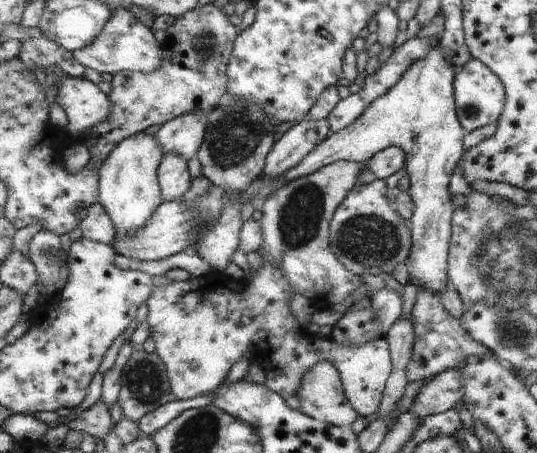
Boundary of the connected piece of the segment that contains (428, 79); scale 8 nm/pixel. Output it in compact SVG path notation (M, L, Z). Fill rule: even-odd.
M433 45L425 58L416 60L407 69L401 80L392 89L389 89L387 94L368 106L364 116L359 118L355 125L351 125L340 133L333 133L329 138L320 142L299 166L286 173L284 178L277 181L275 185L265 185L260 180L261 177L264 177L264 174L257 177L256 181L243 193L243 204L253 201L256 210L261 211L266 198L293 179L310 175L337 161L355 161L356 163L367 164L370 158L373 158L383 149L399 147L404 150L406 155L407 174L409 174L408 178L410 179L409 193L416 206L410 226L412 230L412 252L406 263L410 272L409 283L416 288L419 285L428 286L440 296L447 282L447 242L451 242L449 238L449 218L452 218L451 214L454 213L453 208L451 208L451 196L449 196L449 190L447 190L447 182L449 182L451 170L455 168L457 160L460 160L459 156L464 149L461 148L461 138L464 138L463 127L460 125L459 118L457 118L454 100L453 82L456 74L453 74L451 65L444 57L440 46Z

